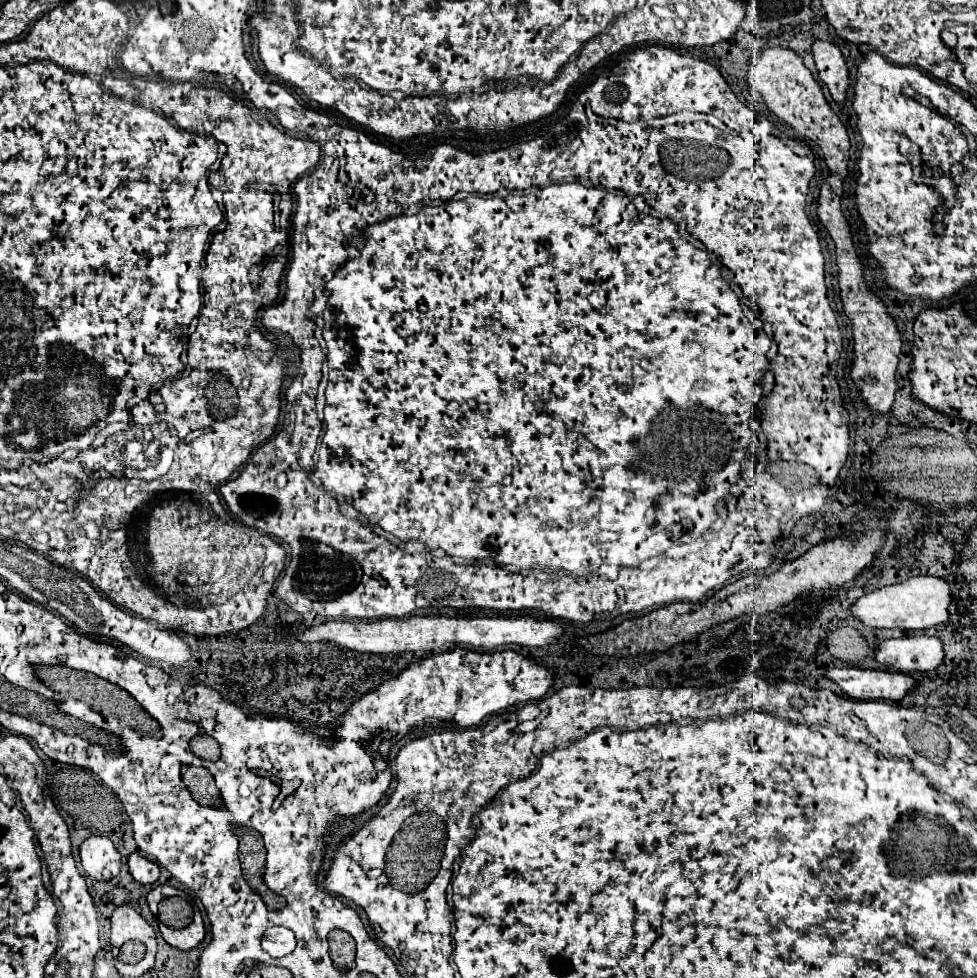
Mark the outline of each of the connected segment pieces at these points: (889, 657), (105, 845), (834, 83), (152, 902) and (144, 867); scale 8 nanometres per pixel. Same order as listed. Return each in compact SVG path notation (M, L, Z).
M906 636L886 640L876 652L876 660L896 672L930 672L944 660L944 646L938 636Z
M88 836L82 842L80 862L94 880L110 880L120 872L120 854L106 836Z
M814 40L812 56L818 68L818 78L828 86L836 104L844 104L848 80L848 66L842 52L826 40Z
M156 884L156 886L146 894L146 902L148 902L150 910L156 914L156 912L158 912L158 902L160 902L162 898L168 898L168 896L180 896L192 902L190 896L185 893L184 890L178 890L178 888L174 888L174 886L170 886L170 884Z
M132 852L128 856L128 868L130 868L130 874L134 876L134 880L140 884L156 884L158 882L158 876L160 876L158 864L140 856L138 852Z

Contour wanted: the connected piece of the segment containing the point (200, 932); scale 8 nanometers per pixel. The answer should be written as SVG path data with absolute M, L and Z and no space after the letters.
M193 904L193 918L192 924L188 924L186 928L168 928L166 924L158 924L160 926L160 932L162 932L162 938L174 946L174 948L180 948L180 950L192 950L196 948L202 940L204 940L204 922L202 922L202 916L200 916L200 910Z

